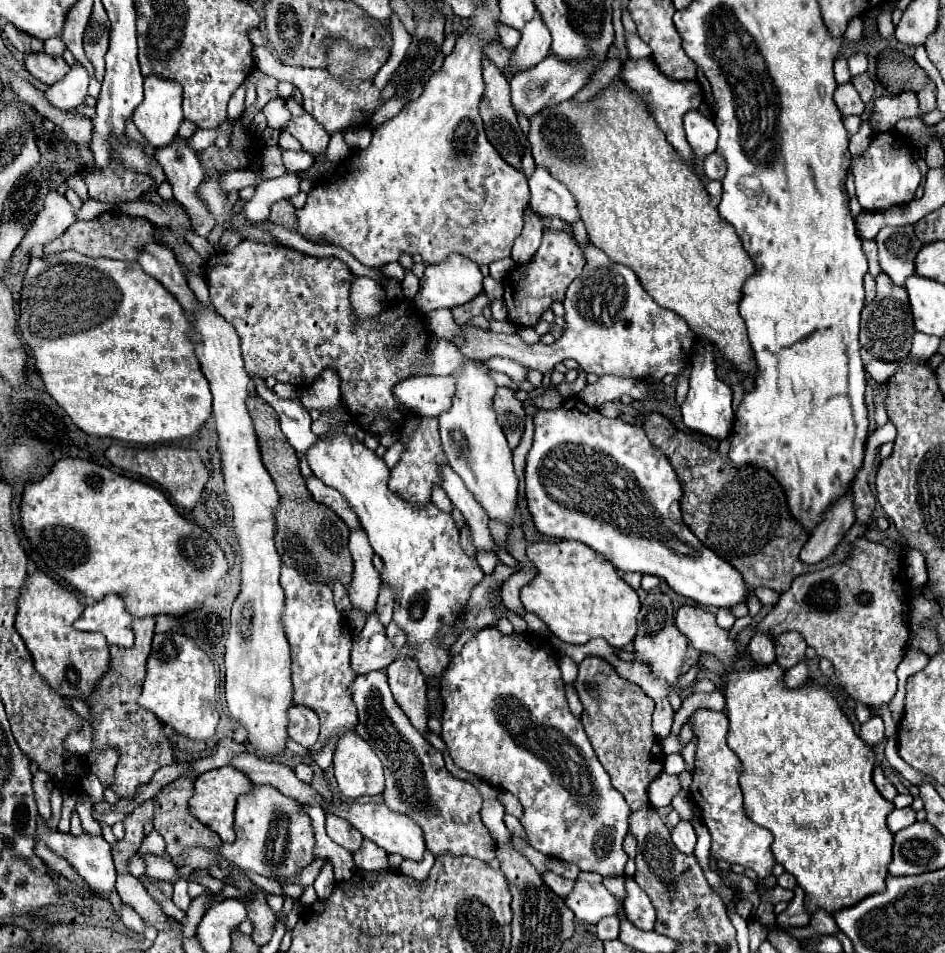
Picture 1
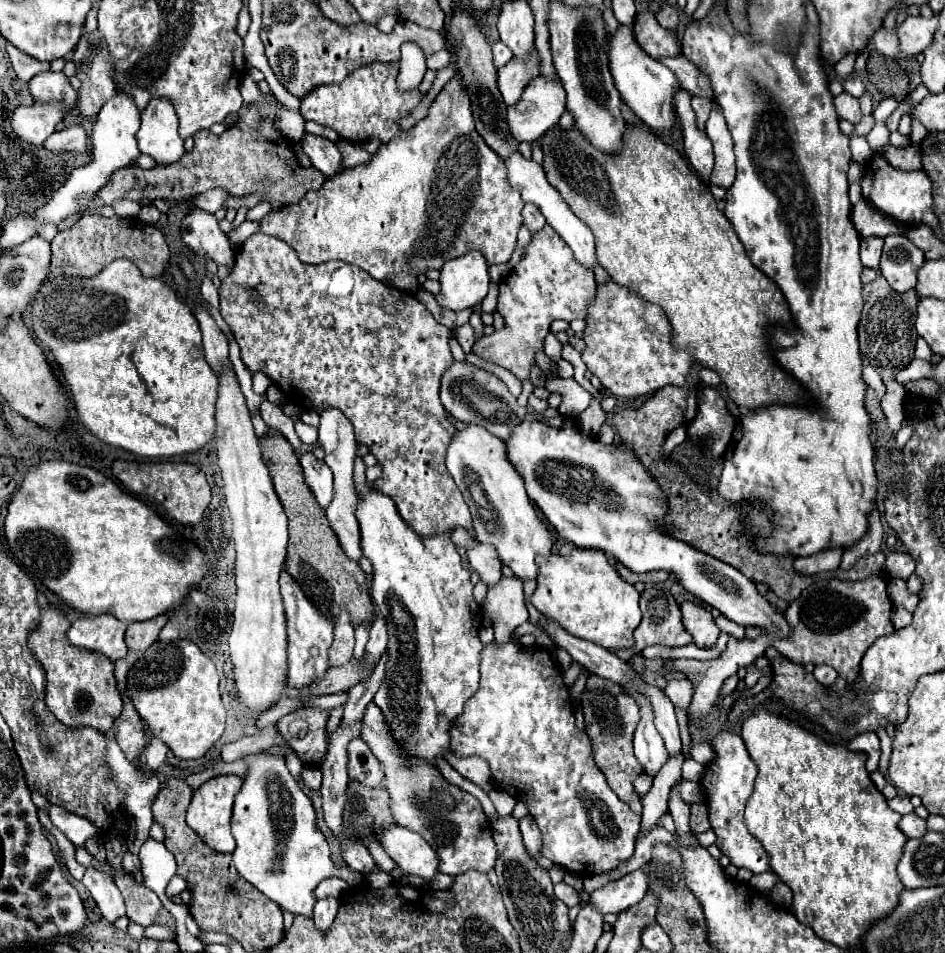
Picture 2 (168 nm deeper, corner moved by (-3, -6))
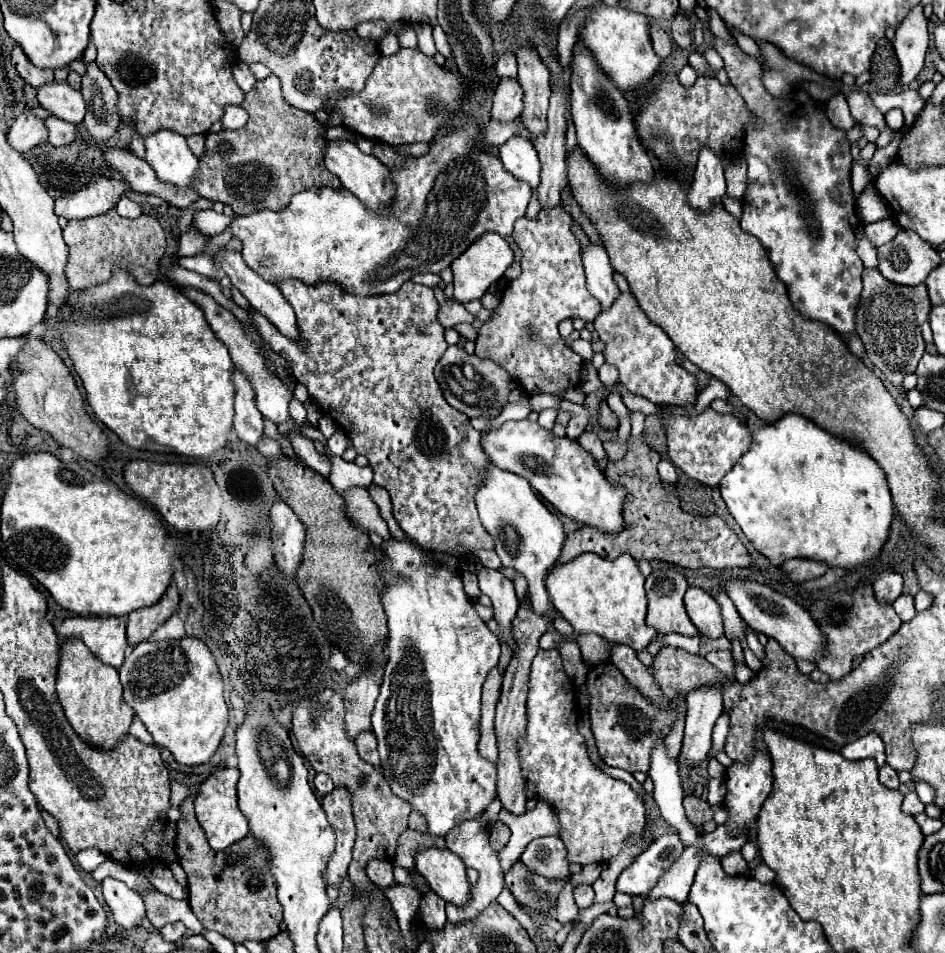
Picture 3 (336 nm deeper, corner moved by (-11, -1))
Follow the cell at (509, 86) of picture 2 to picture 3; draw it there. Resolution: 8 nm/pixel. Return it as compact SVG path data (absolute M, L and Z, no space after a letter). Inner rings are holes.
M502 78L496 94L494 94L494 106L492 106L492 118L496 120L514 120L520 116L524 108L524 90L518 82L518 78Z

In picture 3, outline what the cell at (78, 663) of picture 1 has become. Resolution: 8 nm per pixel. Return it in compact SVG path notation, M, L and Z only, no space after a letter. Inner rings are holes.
M68 638L60 644L56 692L70 726L90 746L110 750L120 738L128 734L134 710L122 698L118 670L100 662L80 638Z

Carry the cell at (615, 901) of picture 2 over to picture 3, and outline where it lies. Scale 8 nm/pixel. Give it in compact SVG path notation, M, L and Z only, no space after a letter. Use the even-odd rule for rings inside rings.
M664 834L644 850L618 878L616 890L632 896L646 896L656 880L668 870L668 866L680 856L684 846L676 834Z

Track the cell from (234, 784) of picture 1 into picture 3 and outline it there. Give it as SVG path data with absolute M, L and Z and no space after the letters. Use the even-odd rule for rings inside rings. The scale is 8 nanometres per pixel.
M236 768L216 770L212 776L206 778L206 782L202 782L202 786L198 790L198 796L194 800L196 818L198 818L200 826L204 828L206 838L208 838L208 842L214 850L226 850L234 842L246 838L248 832L250 832L248 830L248 820L238 808L238 798L236 798L238 780L240 780L240 772Z

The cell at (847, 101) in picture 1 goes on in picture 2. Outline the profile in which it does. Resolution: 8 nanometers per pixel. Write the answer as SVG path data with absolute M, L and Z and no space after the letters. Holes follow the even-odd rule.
M840 93L838 97L834 97L834 107L840 119L848 119L850 123L858 123L862 113L860 113L860 101L856 97L852 97L850 93Z

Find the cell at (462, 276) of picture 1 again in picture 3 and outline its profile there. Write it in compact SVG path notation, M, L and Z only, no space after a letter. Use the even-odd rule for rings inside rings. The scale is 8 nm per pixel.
M492 232L480 236L480 240L476 240L462 256L458 256L452 262L452 272L454 272L454 300L458 300L460 304L472 302L472 300L480 300L492 282L500 280L504 270L514 262L514 254L508 246L508 242L502 236L496 236Z

